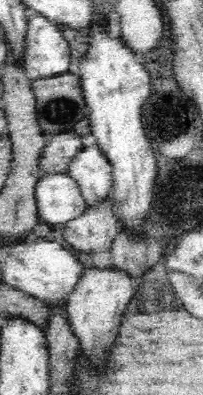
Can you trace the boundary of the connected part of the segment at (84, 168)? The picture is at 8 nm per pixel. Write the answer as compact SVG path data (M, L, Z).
M84 147L69 163L67 173L78 183L87 205L101 203L111 196L113 166L99 147Z

